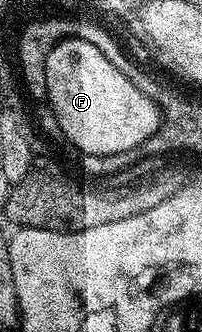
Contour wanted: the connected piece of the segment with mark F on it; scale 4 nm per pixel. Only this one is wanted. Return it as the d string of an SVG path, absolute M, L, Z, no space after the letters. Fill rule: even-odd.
M78 38L62 39L50 48L45 62L45 91L47 105L52 107L52 118L64 133L65 139L82 152L94 156L130 153L158 132L161 114L148 94L143 94L94 46Z

